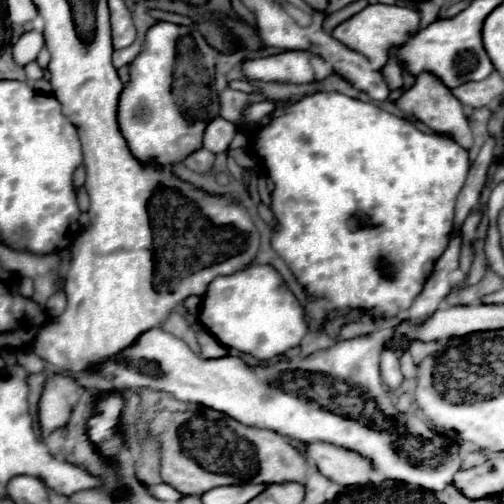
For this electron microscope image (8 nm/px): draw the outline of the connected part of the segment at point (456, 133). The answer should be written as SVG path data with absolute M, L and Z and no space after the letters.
M420 72L420 76L416 78L416 84L406 90L396 102L394 106L408 114L414 116L416 120L424 122L428 128L432 128L434 132L440 134L450 134L454 138L454 142L458 142L462 148L470 148L472 146L472 132L470 132L470 122L464 114L464 108L460 104L460 100L452 94L452 90L448 86L444 86L444 82L440 78L436 78L432 72Z

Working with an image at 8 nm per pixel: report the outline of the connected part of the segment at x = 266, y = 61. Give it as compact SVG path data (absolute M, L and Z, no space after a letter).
M284 52L280 56L258 58L244 64L244 76L260 82L292 82L306 84L312 80L324 80L332 74L332 66L312 52Z

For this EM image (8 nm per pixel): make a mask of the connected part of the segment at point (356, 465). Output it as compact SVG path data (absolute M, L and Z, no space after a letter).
M312 442L306 450L306 456L314 460L318 470L336 484L370 484L370 474L374 470L372 460L360 456L358 452L324 442Z

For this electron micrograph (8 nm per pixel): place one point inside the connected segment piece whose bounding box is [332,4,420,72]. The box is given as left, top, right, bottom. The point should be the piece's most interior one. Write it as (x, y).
(377, 29)

